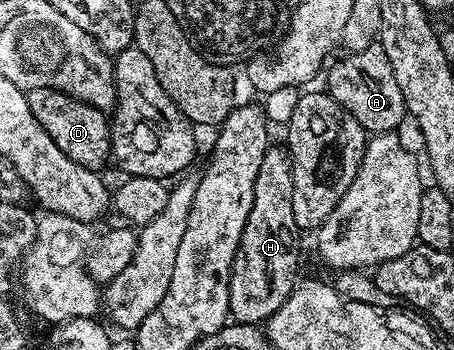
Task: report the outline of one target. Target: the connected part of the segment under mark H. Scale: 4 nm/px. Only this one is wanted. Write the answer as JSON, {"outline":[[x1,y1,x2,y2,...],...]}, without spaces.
{"outline":[[272,145,260,161,260,173,256,173,256,197,252,197,252,213,248,213,248,225,240,237,236,257,230,270,230,313,239,323,265,324,267,319,284,305,284,301,296,286,294,274,298,271,298,238,300,232,292,217,292,165,287,148]]}

